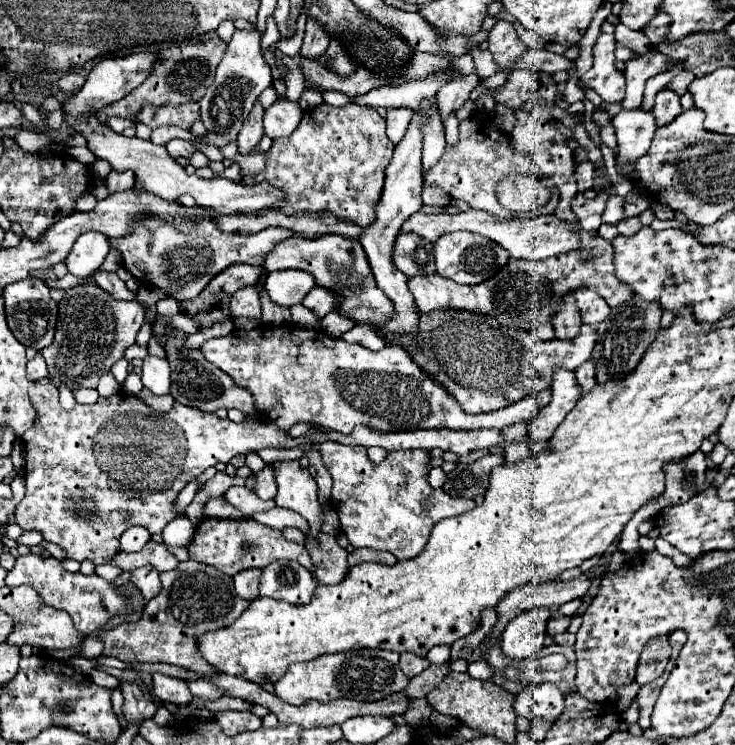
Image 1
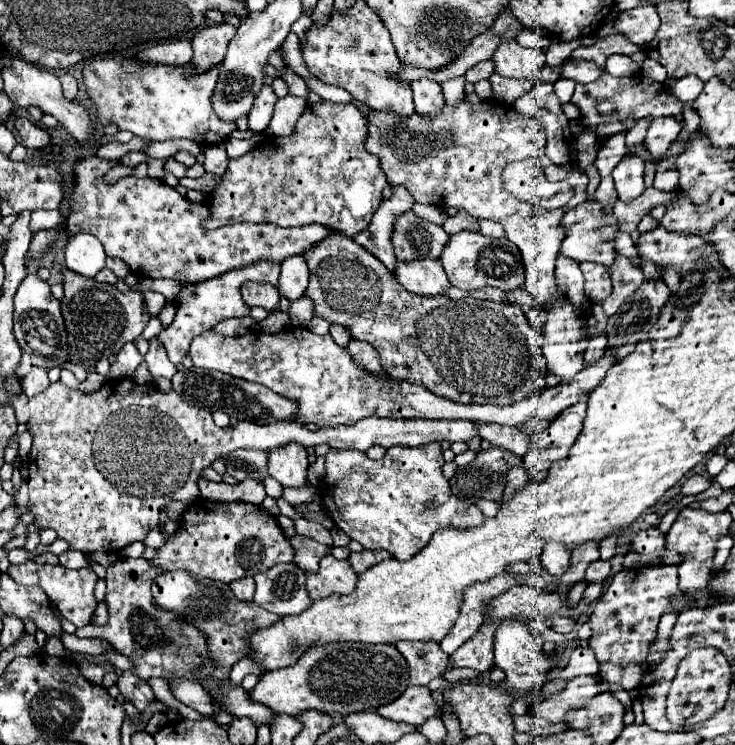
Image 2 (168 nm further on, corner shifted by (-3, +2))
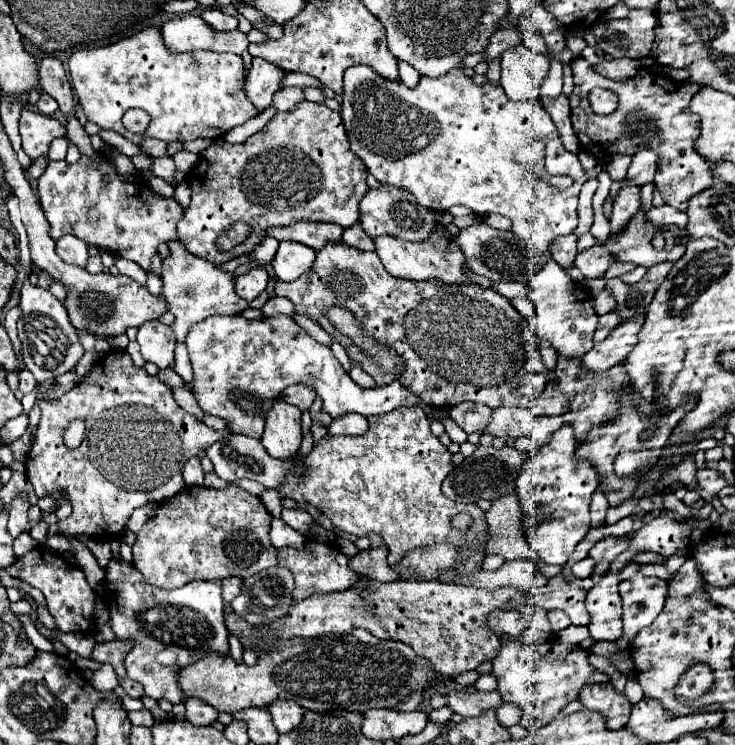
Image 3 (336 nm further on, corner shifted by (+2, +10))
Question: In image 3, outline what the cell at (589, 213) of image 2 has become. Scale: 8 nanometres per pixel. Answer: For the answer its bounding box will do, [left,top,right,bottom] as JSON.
[605,212,689,268]

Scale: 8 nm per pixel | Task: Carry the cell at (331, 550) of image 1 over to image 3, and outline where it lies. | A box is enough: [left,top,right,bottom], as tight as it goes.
[269,518,305,548]

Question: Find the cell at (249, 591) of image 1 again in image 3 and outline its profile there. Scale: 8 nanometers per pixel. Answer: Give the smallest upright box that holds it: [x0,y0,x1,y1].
[223,578,241,604]

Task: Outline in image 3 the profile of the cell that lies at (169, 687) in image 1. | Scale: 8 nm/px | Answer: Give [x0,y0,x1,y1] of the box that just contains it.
[185,700,219,726]

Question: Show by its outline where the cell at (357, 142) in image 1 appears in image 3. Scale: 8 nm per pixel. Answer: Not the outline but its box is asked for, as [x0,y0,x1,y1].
[177,100,367,264]

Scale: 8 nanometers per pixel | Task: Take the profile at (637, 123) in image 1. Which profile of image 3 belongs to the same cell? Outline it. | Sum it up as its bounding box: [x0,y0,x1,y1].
[611,180,639,236]

